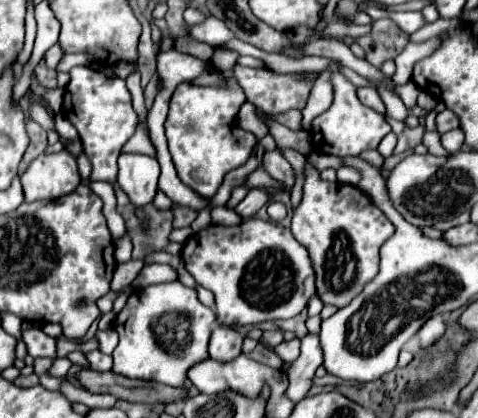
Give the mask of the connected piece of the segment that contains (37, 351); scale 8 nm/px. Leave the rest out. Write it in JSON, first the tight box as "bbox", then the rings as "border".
{"bbox":[21,327,57,357],"border":[[[31,327],[31,329],[23,329],[21,331],[21,341],[27,345],[27,351],[31,357],[57,357],[55,351],[55,339],[45,335],[41,329]]]}

